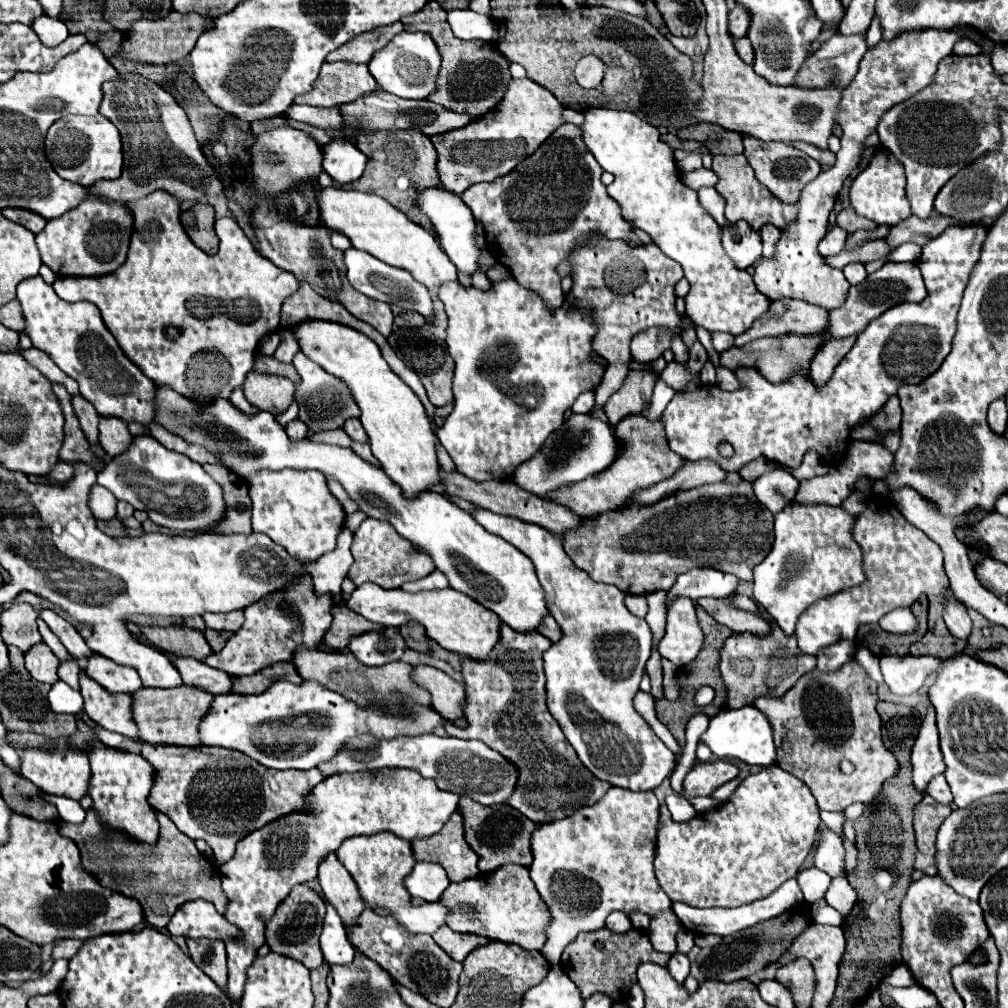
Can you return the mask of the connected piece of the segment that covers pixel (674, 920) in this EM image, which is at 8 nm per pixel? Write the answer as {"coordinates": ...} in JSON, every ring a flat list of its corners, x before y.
{"coordinates":[[664,913,664,917,652,917,648,935,652,937,654,949,674,953,676,951,676,933,680,929,680,921,674,913]]}

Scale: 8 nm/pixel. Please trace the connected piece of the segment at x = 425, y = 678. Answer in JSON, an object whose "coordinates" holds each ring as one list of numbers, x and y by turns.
{"coordinates":[[428,665,414,667,414,679,418,685,426,687,432,693,432,707,448,721,464,717,462,705,466,701,464,683,454,681,444,671]]}

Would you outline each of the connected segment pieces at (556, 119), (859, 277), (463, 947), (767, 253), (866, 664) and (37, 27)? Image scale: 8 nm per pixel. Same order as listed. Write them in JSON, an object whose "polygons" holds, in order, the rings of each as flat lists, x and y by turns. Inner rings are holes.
{"polygons":[[[514,79,512,85,508,85,504,101,500,101,500,105,492,113,486,113,484,117,474,121,474,125,460,129,460,133,452,131,432,137,432,143,438,151,436,167,442,187,452,189,454,193,464,193,468,185,494,181,508,175,520,161,532,155,550,137,550,133,554,133,564,123,562,111,564,107,548,89,540,87,532,79],[454,137,456,143,452,143],[442,139,446,143,442,143]],[[850,263,844,267,844,275,850,281,850,285,860,285,868,273,864,269,864,263]],[[442,925,442,927,432,935,432,939,434,939,452,959,456,959,456,961,464,961,464,957,466,957,472,949,488,943,488,939,484,939,484,937,480,937,480,935,456,933,456,931,448,929,446,925]],[[768,223,768,225,764,225,760,229,760,235,762,235,762,243,764,243,764,257,772,257,774,245,776,245,776,241,780,237,780,229]],[[858,647,854,659,864,667,864,671,866,671,876,683,882,683,882,673,880,673,880,665,878,665,878,657,876,657,876,655,872,655,866,647]],[[40,17,32,23,32,29,34,33,40,37,40,41,46,45,46,47,56,47,58,43,62,43,70,33,68,33,68,27,64,25,64,21,60,19,54,19,54,17]]]}

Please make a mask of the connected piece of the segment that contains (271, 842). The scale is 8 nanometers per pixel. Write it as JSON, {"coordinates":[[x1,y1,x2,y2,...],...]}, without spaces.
{"coordinates":[[380,769,380,771,358,771,358,773,342,773,330,775,322,783,310,789,306,811,294,811,284,817,270,821,266,827,252,831,248,837,238,841,234,857,220,867,222,873,222,889,228,897,228,909,224,917,236,925,242,933,240,937,230,937,226,941,228,951,228,989,230,995,240,1001,240,993,244,991,246,969,256,959,256,951,264,945,266,921,270,921,278,909,278,905,288,897,294,885,310,883,318,875,318,865,324,861,328,853,338,851,344,839,356,835,374,835,380,831,390,831,400,839,416,839,434,835,444,827,452,813,458,811,460,797,450,791,442,791,436,787,432,779,420,777,414,769]]}

